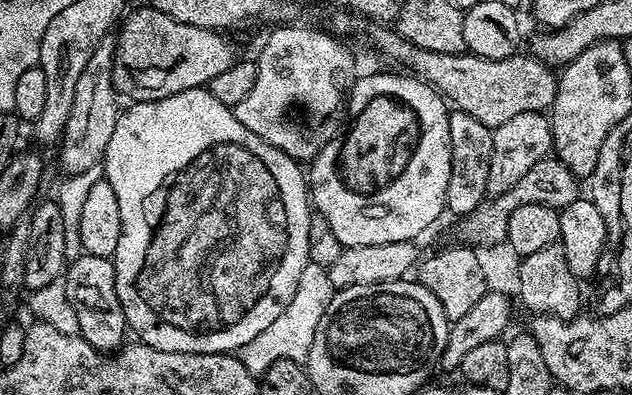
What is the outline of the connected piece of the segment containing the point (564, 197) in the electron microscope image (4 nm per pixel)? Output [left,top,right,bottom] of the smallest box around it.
[459,157,581,249]

